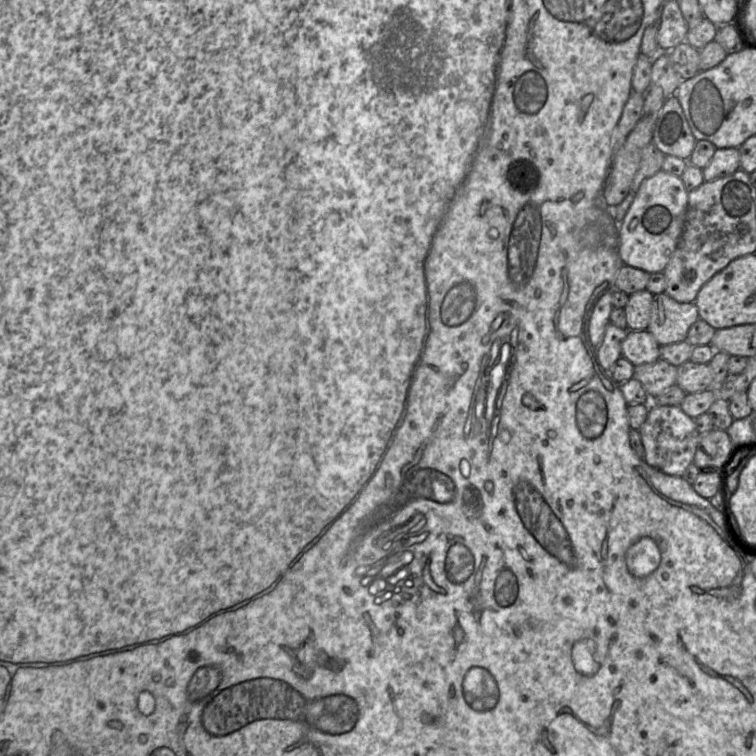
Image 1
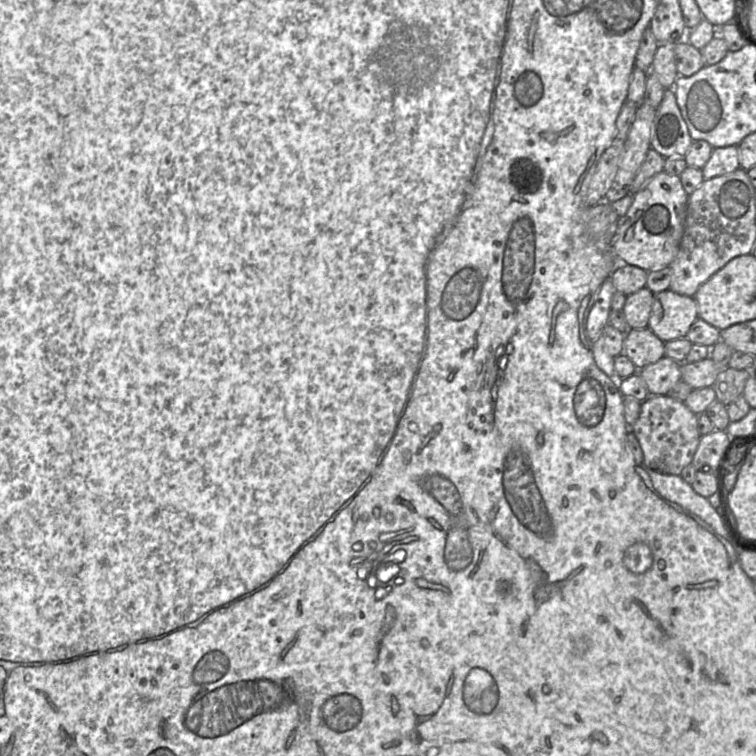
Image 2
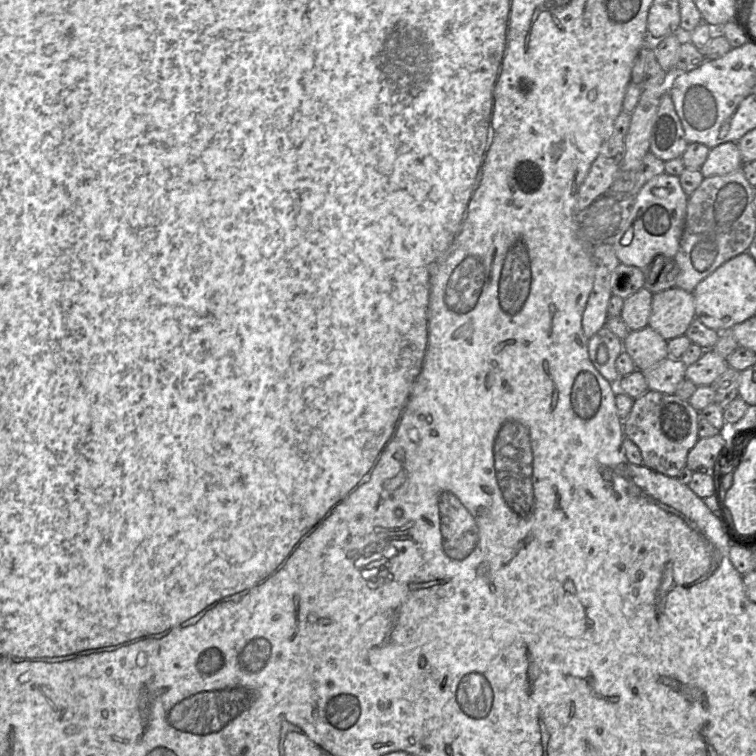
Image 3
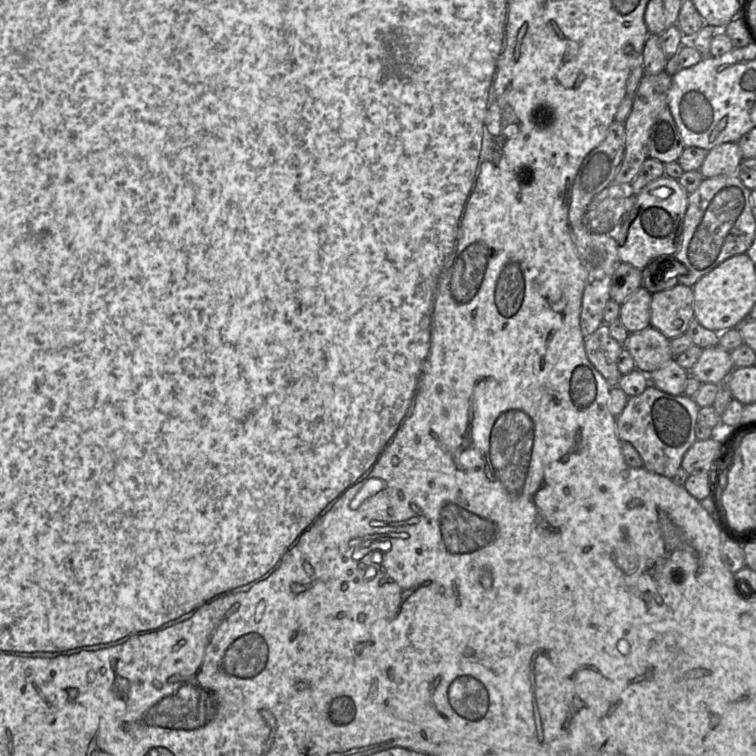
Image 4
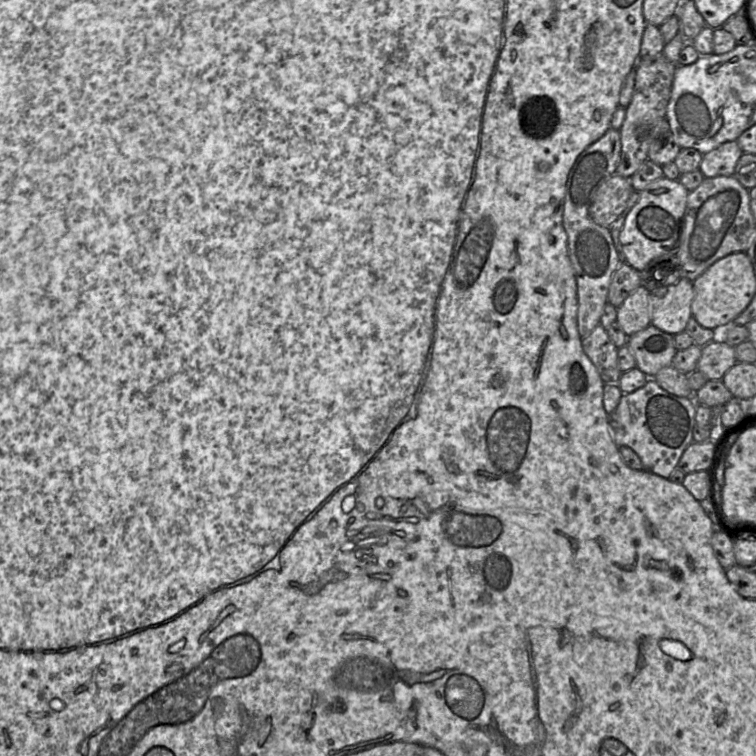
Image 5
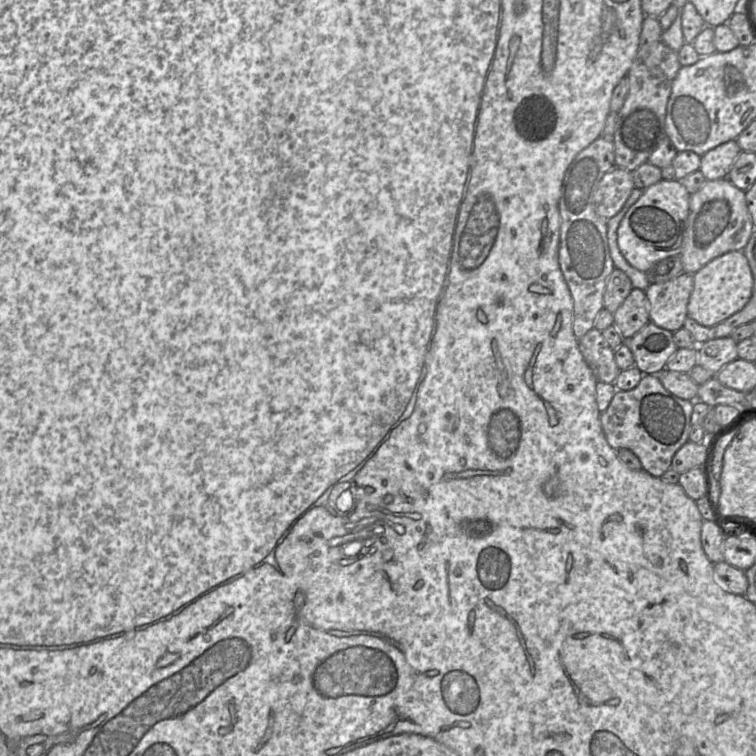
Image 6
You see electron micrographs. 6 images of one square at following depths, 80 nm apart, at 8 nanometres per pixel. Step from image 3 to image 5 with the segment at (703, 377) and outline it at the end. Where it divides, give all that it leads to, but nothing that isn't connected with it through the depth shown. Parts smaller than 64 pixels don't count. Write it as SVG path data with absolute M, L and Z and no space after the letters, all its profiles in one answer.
M721 336L701 348L697 370L709 380L722 380L724 374L737 362L735 346L729 345Z

